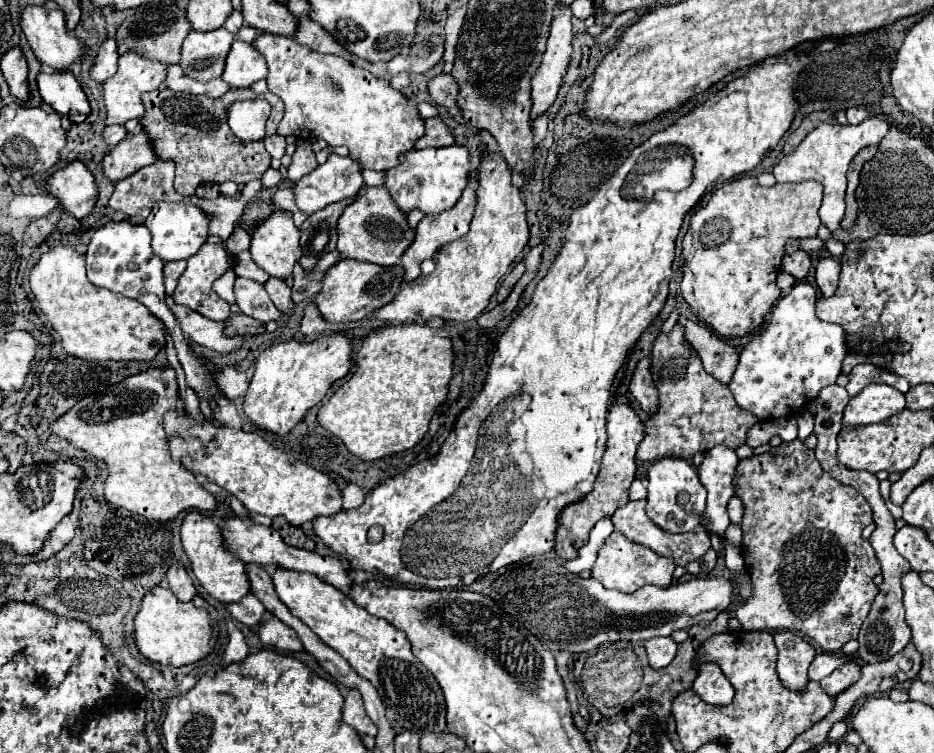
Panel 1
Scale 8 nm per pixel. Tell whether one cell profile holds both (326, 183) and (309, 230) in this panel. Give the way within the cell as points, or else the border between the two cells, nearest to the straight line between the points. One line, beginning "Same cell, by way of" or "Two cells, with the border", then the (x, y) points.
Two cells, with the border (308, 215), (312, 215), (315, 211), (320, 211), (327, 207), (327, 205), (337, 201), (356, 196)

